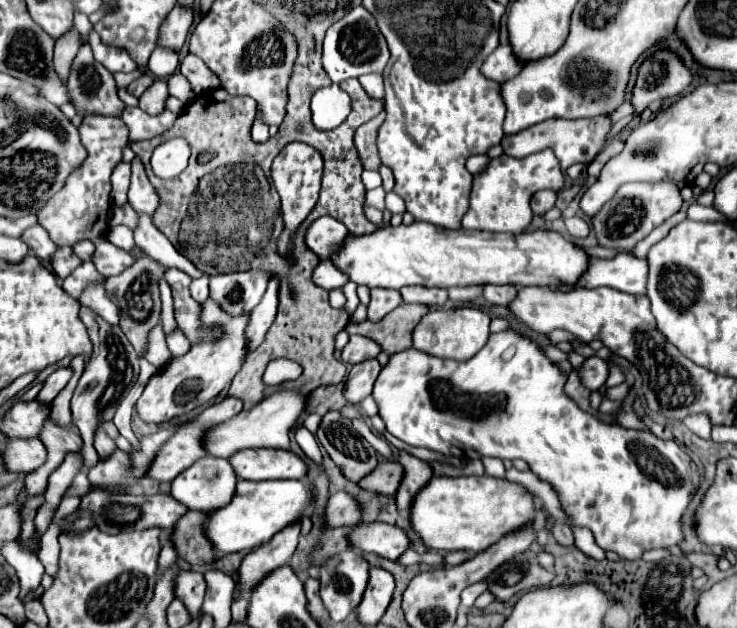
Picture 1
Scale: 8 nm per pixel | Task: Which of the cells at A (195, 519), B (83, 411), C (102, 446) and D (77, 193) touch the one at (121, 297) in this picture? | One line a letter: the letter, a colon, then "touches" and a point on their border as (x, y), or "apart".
A: apart
B: touches (128, 340)
C: apart
D: touches (124, 269)

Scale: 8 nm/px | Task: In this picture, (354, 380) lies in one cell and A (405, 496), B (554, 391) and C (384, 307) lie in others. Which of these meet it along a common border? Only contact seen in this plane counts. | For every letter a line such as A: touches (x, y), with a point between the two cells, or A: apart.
A: apart
B: touches (375, 380)
C: apart

